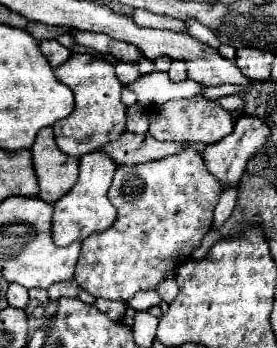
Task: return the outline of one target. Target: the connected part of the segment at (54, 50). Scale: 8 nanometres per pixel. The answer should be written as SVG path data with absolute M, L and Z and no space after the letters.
M56 39L42 41L42 43L40 43L40 47L42 47L42 51L44 51L44 55L46 55L48 63L50 63L54 69L56 69L56 67L60 67L62 63L66 63L66 61L68 61L68 57L70 57L70 51L68 51L64 45L60 45Z

